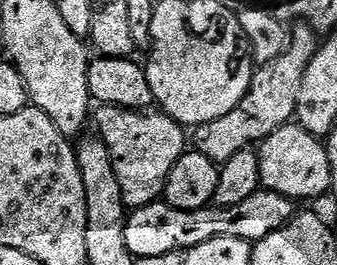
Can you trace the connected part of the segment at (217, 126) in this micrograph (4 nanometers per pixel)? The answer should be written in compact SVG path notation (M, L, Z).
M305 22L297 23L291 29L288 47L282 55L274 58L274 62L259 65L253 71L250 90L238 107L230 110L230 114L222 114L222 118L214 118L214 122L195 125L195 151L210 158L213 164L222 166L230 162L234 154L259 145L261 140L274 134L274 130L293 123L298 107L298 93L302 91L302 77L306 75L306 66L310 66L317 47L318 36L311 25Z

